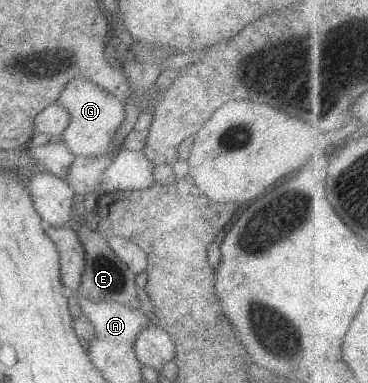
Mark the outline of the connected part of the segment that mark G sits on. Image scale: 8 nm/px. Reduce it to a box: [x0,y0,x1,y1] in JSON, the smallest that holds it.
[55,76,124,157]

